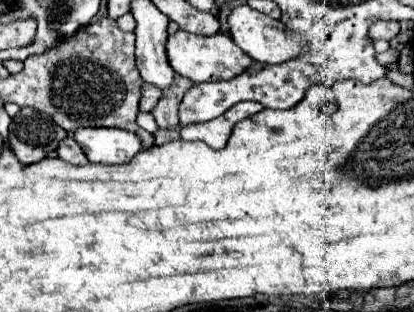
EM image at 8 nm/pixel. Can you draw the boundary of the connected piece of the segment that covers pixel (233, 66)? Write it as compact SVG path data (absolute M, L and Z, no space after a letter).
M175 32L167 38L167 56L173 70L193 82L217 82L217 80L231 80L233 76L245 72L253 66L253 58L247 56L229 34L215 34L209 38L203 36L191 36L189 32Z

